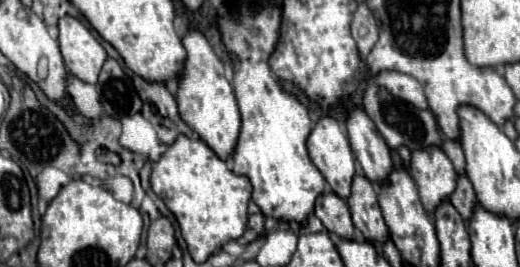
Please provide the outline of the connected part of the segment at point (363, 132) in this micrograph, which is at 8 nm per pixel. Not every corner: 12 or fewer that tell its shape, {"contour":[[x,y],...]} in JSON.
{"contour":[[361,108],[347,116],[351,150],[363,174],[381,184],[391,150]]}

